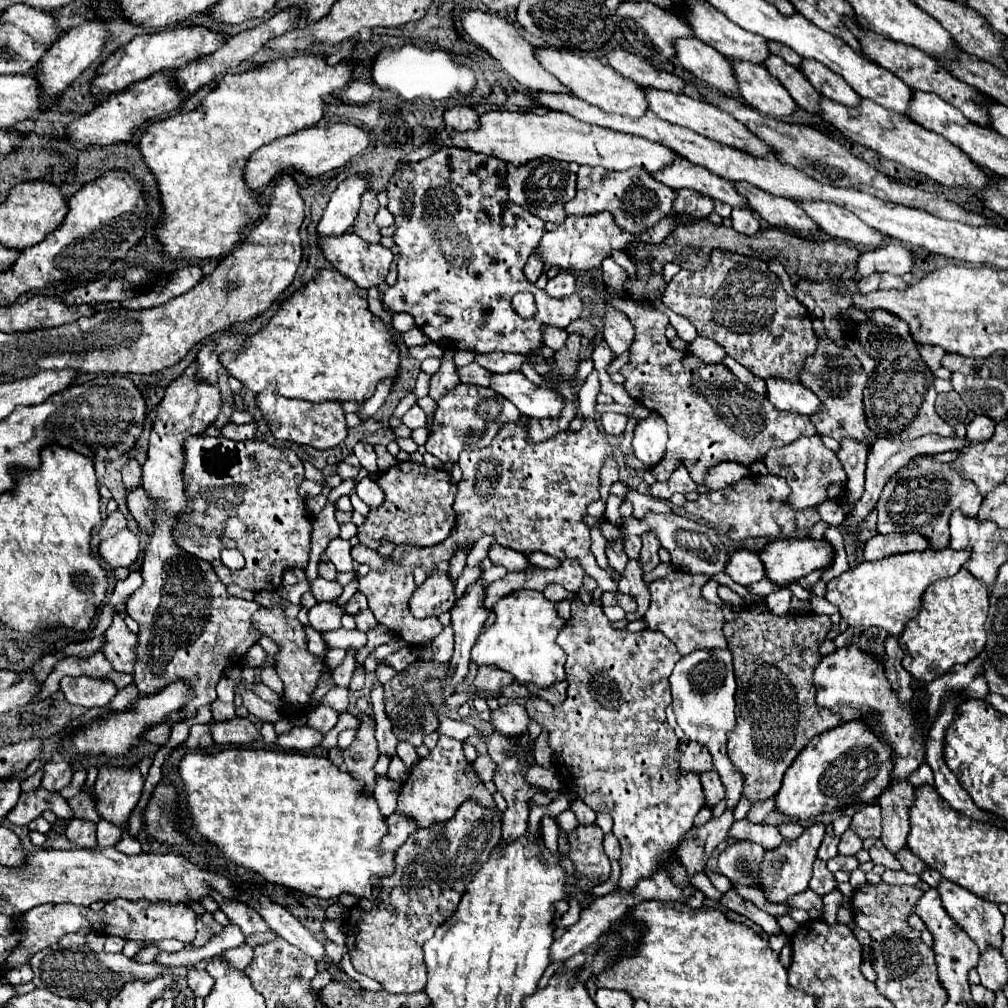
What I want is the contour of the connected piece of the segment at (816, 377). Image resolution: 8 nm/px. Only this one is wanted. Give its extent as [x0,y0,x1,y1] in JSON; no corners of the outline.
[800,338,876,444]

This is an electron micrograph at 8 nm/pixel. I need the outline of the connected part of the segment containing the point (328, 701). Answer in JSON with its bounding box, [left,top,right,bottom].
[322,686,348,712]

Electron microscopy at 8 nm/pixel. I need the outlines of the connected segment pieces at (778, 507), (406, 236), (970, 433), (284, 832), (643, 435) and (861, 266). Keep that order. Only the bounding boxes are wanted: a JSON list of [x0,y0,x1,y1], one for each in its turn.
[[684,474,796,540],[384,148,582,356],[966,416,996,442],[178,748,394,898],[632,414,668,468],[858,244,914,276]]

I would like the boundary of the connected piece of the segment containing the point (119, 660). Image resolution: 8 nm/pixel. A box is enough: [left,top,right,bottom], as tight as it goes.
[102,614,138,674]

